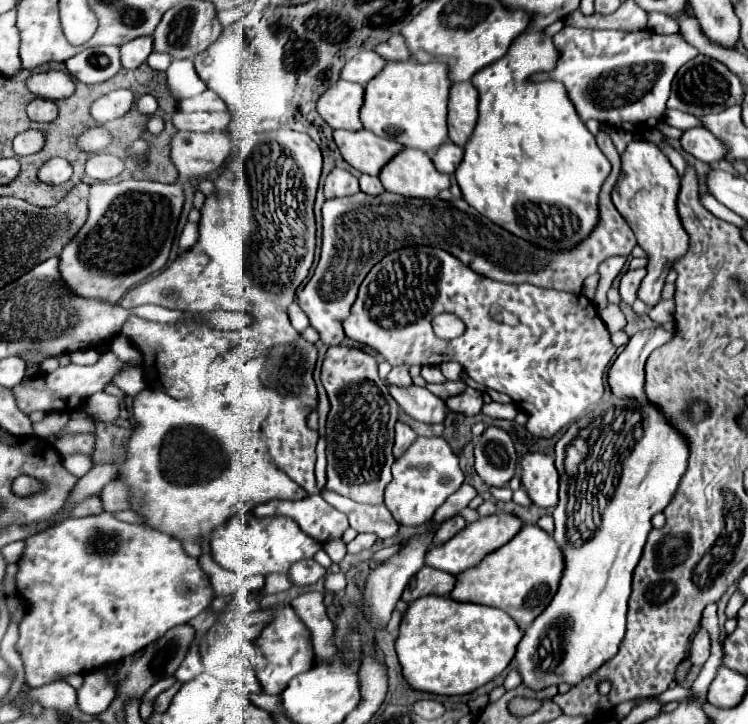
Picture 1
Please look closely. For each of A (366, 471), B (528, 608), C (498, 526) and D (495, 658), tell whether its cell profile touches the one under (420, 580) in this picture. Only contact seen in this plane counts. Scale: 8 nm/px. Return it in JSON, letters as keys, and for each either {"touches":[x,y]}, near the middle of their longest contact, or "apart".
{"A":"apart","B":{"touches":[454,585]},"C":{"touches":[439,569]},"D":{"touches":[429,594]}}

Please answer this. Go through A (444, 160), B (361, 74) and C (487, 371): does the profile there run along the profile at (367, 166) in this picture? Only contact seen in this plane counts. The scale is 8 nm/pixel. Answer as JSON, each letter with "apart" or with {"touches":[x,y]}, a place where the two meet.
{"A":"apart","B":"apart","C":"apart"}

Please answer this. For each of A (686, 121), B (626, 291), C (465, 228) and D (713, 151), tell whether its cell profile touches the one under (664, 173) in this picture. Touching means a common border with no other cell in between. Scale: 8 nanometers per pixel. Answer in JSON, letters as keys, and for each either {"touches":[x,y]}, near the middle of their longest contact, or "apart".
{"A":"apart","B":{"touches":[641,282]},"C":{"touches":[615,206]},"D":"apart"}

